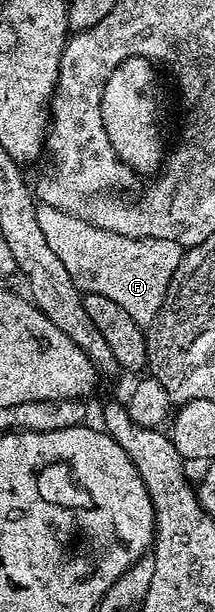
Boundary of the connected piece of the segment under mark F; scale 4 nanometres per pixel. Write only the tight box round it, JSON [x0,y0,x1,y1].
[38,204,185,326]

